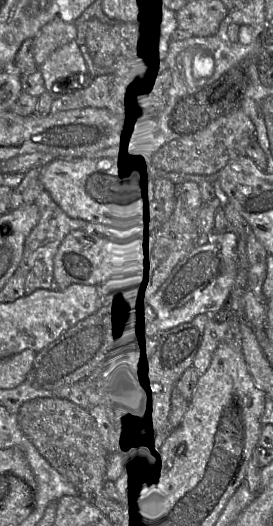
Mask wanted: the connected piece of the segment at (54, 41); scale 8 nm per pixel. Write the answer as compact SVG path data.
M54 18L44 25L33 38L33 57L40 66L48 56L63 44L75 40L77 29L74 22Z

